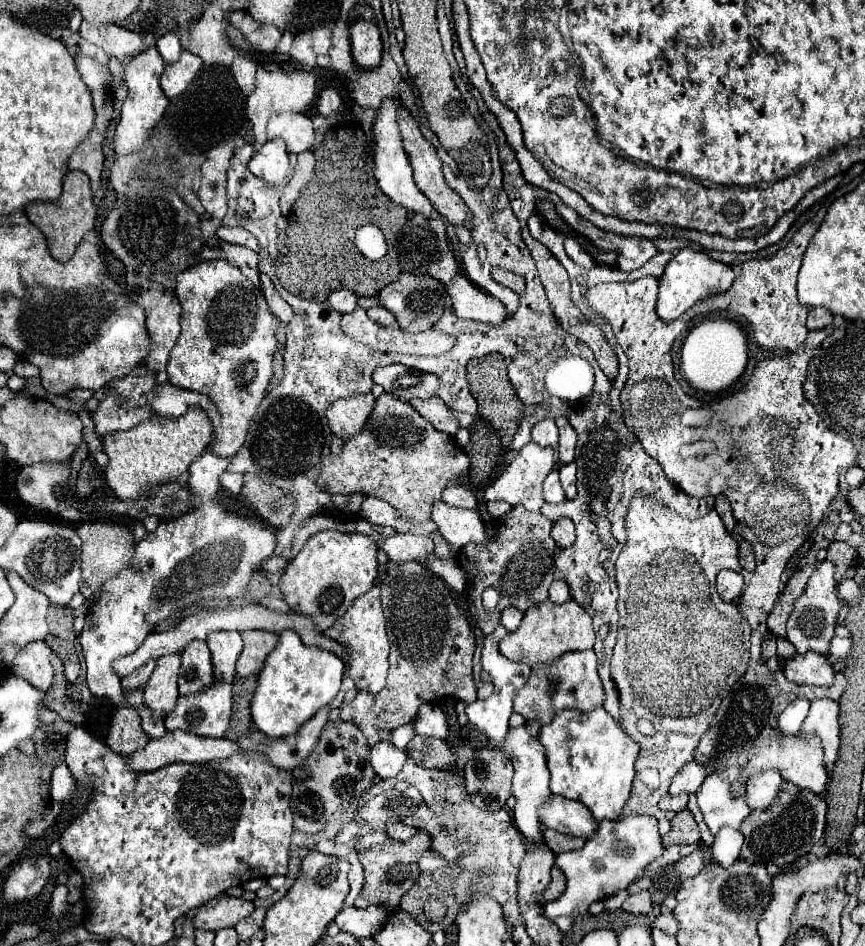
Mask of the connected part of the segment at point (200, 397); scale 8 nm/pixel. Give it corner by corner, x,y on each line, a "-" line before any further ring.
164,382
156,388
156,398
152,398
152,410
160,416
182,416
188,406
200,406
210,416
214,428
220,424
220,412
206,394
176,388
170,382

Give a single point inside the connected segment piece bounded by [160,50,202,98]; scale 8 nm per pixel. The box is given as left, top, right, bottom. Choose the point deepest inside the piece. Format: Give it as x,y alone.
177,76

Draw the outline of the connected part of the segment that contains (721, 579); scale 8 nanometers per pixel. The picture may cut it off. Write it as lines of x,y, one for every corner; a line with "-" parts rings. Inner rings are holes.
722,570
718,574
716,590
724,602
736,602
742,594
742,586
744,586
742,574
738,574
734,570

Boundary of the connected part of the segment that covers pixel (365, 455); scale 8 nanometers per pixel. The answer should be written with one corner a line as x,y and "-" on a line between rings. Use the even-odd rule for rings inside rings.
384,392
376,400
368,426
352,436
338,456
330,456
328,462
324,462
318,486
330,494
362,492
382,498
394,506
398,514
420,524
430,520
432,504
440,500
446,484
466,472
468,466
468,456
452,436
438,432
408,402

